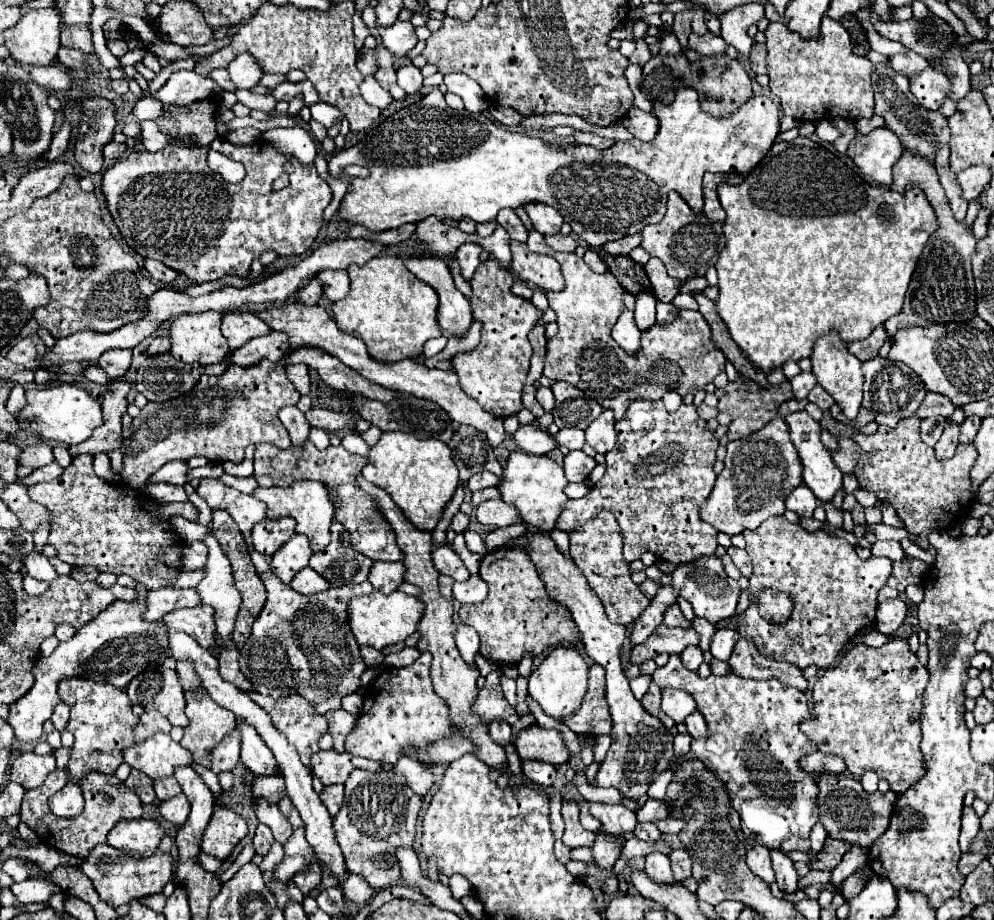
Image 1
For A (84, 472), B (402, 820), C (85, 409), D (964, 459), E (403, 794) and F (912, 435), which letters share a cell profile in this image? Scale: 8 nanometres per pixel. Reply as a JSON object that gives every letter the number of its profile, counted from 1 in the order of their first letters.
{"A":1,"B":2,"C":3,"D":4,"E":2,"F":4}

